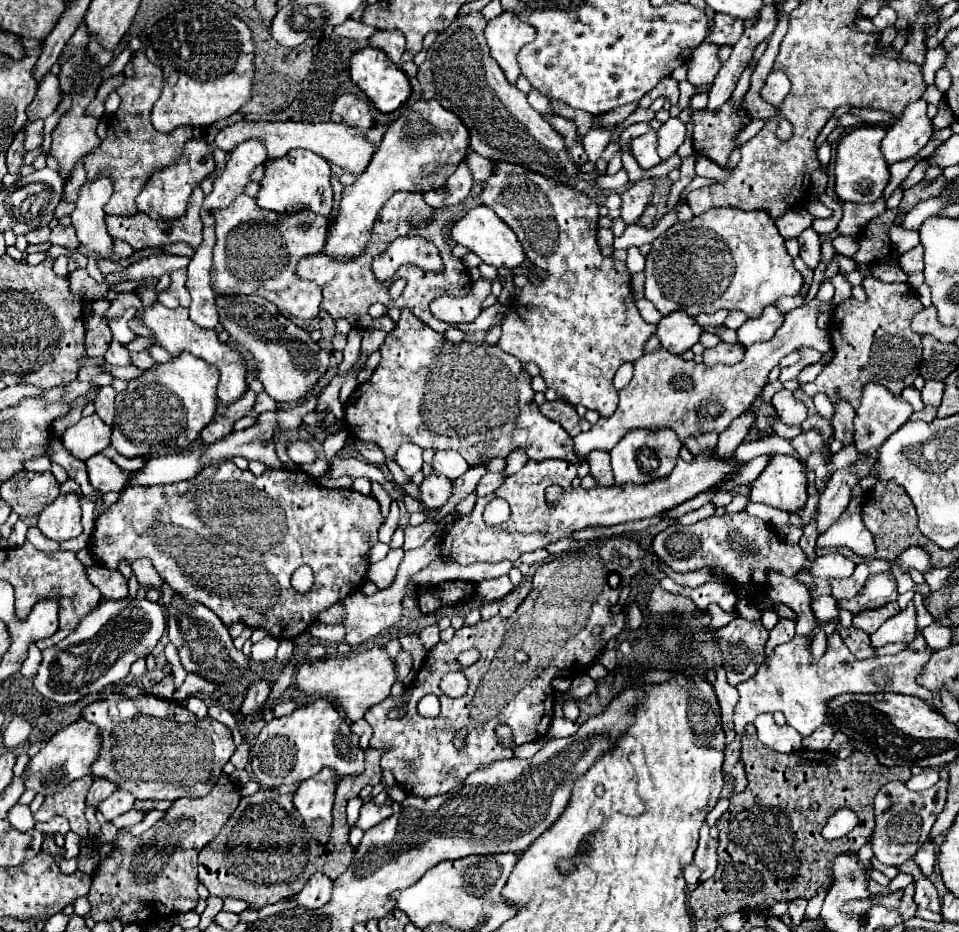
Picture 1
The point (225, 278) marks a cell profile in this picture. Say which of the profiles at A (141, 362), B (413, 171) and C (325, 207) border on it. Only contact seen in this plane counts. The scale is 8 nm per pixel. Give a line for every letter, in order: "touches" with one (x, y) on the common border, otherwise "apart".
A: apart
B: touches (325, 236)
C: touches (289, 213)

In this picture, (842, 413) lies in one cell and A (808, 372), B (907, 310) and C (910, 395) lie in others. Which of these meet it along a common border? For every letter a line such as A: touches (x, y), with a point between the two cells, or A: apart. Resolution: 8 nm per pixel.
A: apart
B: touches (845, 401)
C: apart

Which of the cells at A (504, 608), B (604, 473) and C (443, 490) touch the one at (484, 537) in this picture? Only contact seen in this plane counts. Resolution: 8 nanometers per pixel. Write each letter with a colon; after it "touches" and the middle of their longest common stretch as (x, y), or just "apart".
A: apart
B: touches (606, 486)
C: apart

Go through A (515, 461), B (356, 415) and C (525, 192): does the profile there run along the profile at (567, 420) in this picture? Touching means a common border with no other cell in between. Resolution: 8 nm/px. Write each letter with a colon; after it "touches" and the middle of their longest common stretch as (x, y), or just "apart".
A: apart
B: touches (555, 422)
C: touches (568, 402)

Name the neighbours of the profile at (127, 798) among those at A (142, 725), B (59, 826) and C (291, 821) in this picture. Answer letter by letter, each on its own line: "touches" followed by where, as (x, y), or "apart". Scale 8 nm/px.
A: touches (128, 791)
B: apart
C: apart

